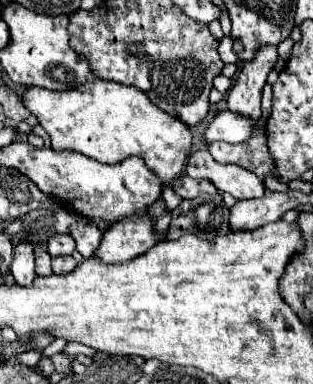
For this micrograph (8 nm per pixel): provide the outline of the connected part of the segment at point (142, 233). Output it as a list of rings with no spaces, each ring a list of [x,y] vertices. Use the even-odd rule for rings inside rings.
[[[134,214],[130,218],[118,220],[112,224],[98,250],[94,252],[102,262],[128,262],[144,252],[148,252],[154,244],[164,240],[166,236],[154,232],[154,222],[148,214]]]

